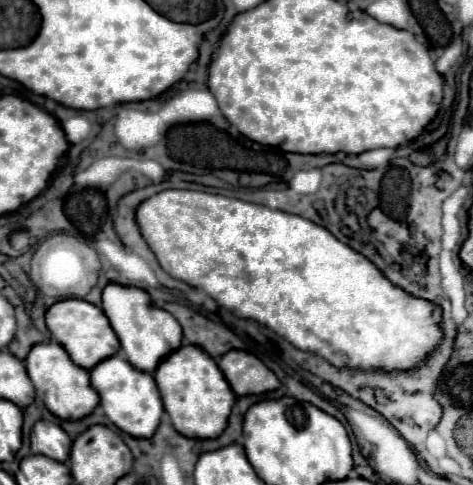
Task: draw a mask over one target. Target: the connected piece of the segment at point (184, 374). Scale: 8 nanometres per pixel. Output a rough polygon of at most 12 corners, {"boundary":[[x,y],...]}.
{"boundary":[[199,345],[169,353],[153,373],[173,427],[223,433],[235,403]]}

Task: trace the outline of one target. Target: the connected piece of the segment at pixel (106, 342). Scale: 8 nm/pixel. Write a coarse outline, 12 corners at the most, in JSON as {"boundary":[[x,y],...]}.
{"boundary":[[71,297],[45,313],[83,369],[119,351],[101,307]]}

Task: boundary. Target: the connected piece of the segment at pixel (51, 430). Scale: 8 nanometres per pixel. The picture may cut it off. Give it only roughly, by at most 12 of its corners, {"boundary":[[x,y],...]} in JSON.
{"boundary":[[39,419],[31,431],[31,451],[67,461],[69,435]]}

